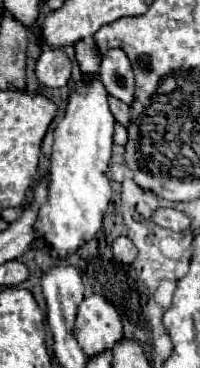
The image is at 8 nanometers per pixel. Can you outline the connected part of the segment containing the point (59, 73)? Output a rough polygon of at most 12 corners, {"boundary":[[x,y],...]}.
{"boundary":[[44,48],[36,76],[50,88],[66,86],[72,60],[58,48]]}

